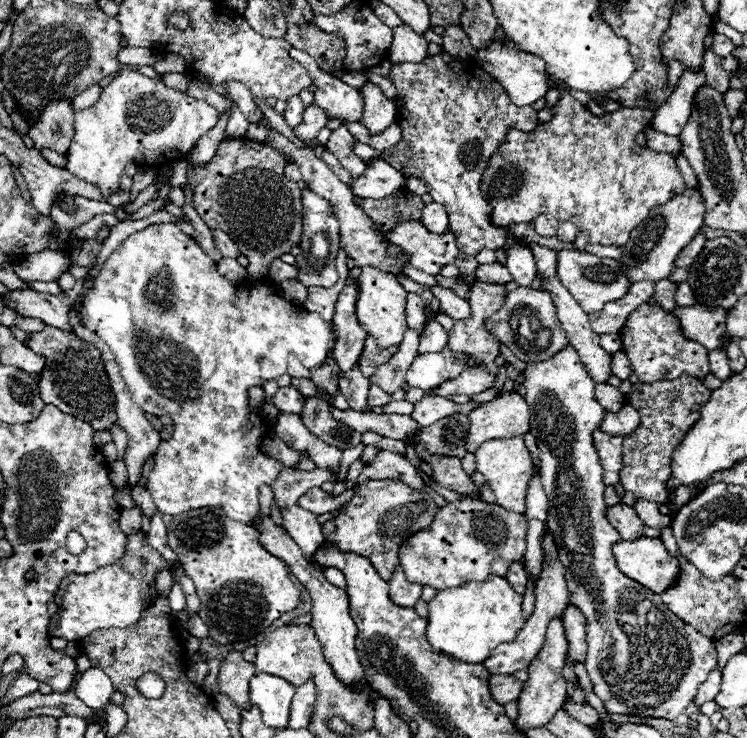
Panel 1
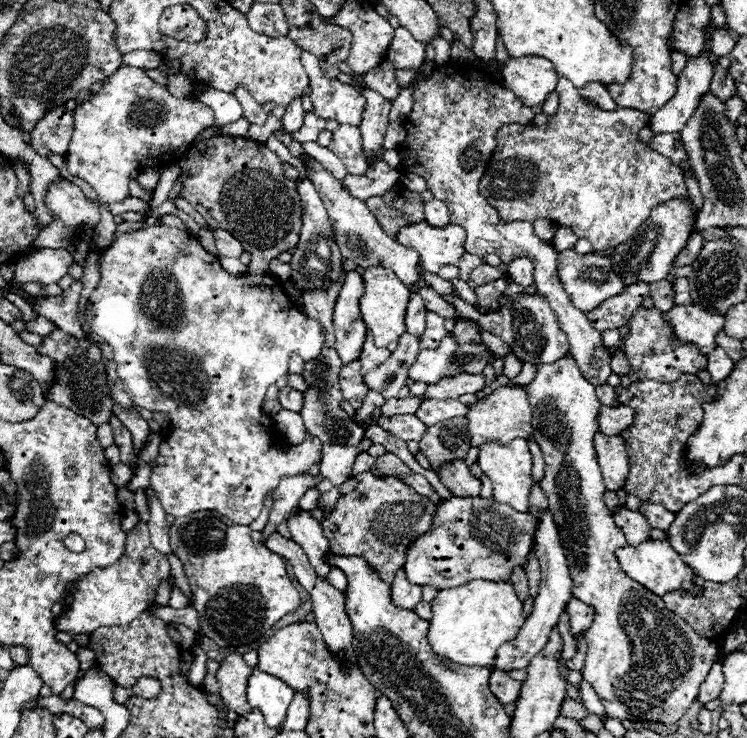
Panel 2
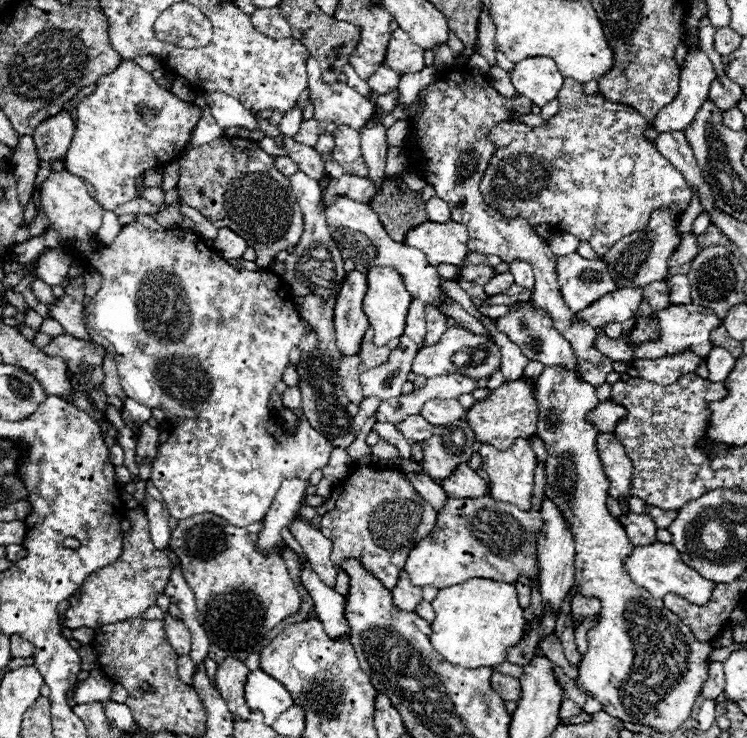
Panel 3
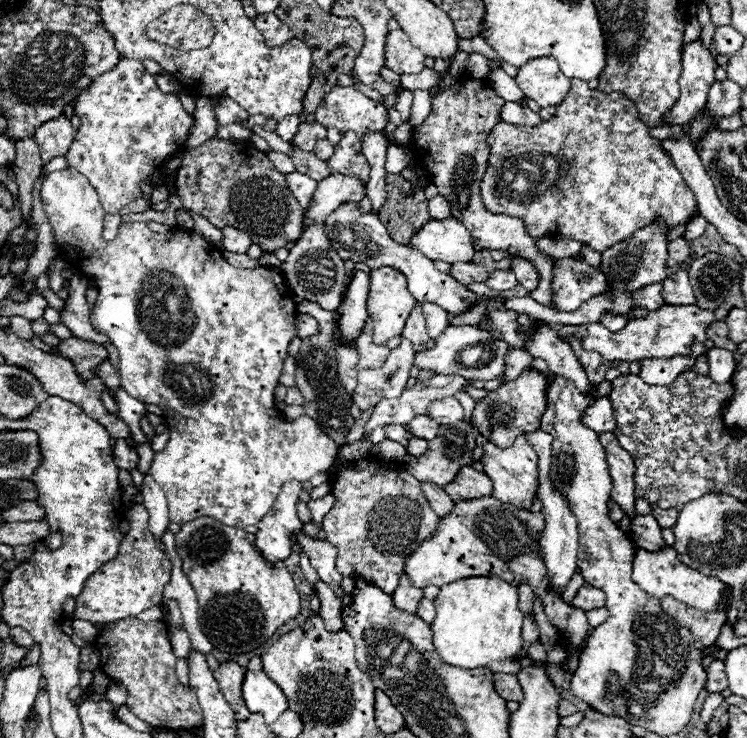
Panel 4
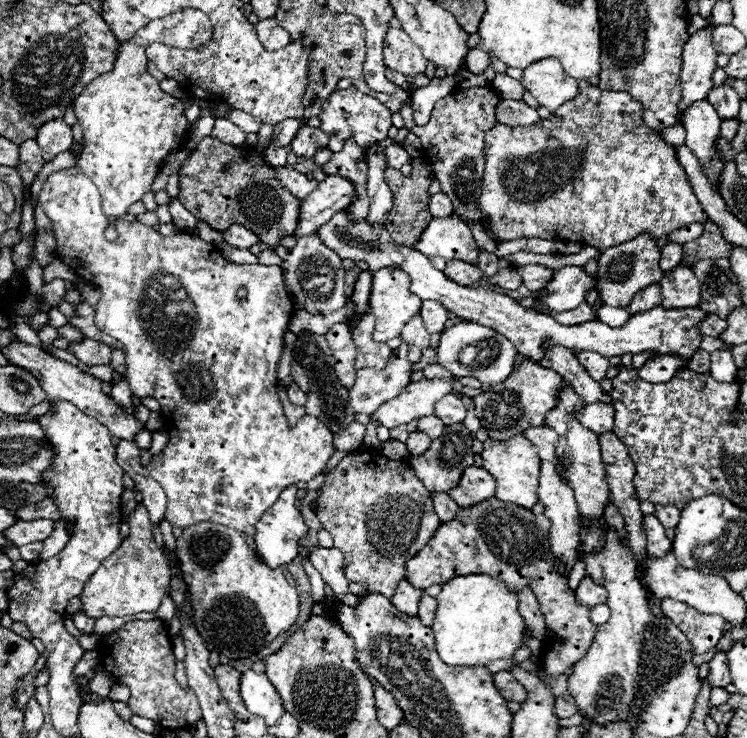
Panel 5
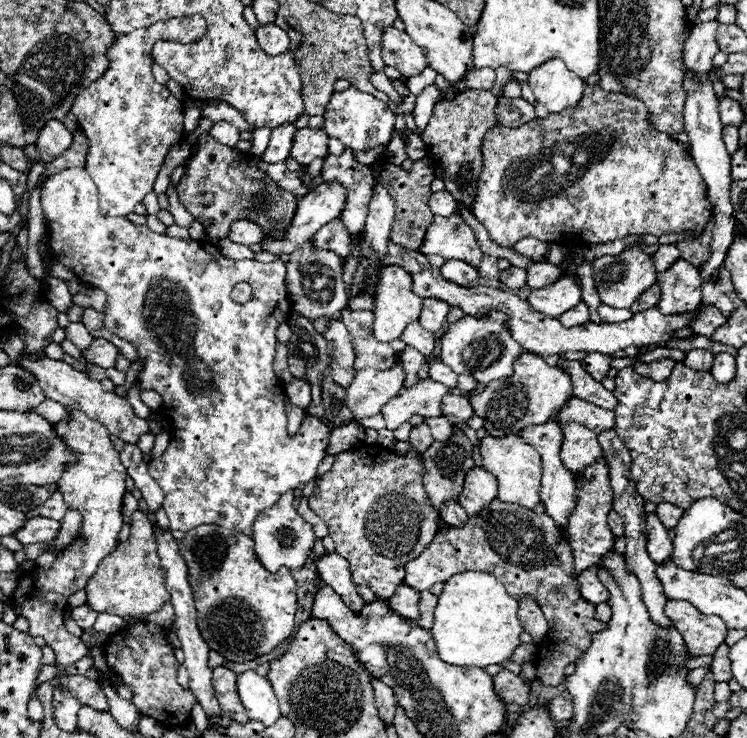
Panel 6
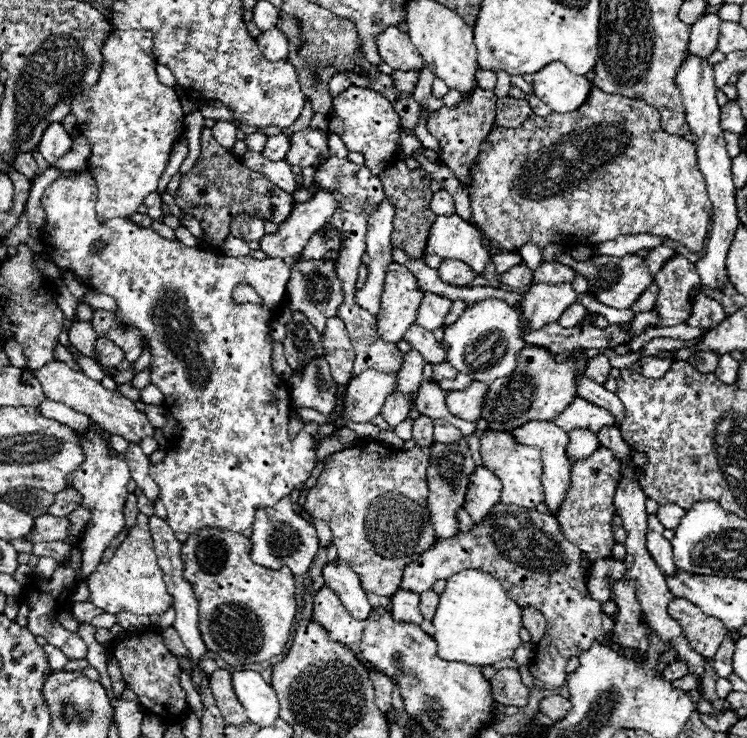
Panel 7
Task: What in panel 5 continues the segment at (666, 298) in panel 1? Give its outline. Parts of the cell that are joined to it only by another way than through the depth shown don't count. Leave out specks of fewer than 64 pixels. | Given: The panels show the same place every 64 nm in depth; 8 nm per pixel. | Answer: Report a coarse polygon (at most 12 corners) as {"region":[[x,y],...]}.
{"region":[[652,284],[634,296],[630,314],[656,308],[662,302],[660,284]]}

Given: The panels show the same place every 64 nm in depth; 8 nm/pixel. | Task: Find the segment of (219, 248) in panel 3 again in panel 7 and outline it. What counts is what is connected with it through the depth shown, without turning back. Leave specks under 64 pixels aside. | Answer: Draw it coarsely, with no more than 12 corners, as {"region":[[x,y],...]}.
{"region":[[238,214],[230,234],[246,242],[264,236],[264,222]]}

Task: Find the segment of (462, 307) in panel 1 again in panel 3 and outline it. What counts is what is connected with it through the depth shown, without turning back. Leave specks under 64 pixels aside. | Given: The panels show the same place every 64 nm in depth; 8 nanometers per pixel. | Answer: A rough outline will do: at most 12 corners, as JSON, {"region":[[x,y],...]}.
{"region":[[530,304],[496,326],[530,358],[582,380],[566,338]]}

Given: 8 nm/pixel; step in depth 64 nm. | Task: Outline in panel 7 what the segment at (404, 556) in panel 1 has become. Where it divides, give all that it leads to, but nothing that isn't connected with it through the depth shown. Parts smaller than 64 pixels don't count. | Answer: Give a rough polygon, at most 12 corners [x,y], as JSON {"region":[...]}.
{"region":[[500,502],[436,540],[400,588],[422,594],[474,568],[546,618],[538,688],[610,646],[590,566],[552,514]]}

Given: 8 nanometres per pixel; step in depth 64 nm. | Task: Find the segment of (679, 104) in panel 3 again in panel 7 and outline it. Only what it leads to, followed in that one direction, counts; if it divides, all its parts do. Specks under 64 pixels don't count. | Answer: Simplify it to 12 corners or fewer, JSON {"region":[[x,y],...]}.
{"region":[[702,14],[690,28],[688,50],[708,58],[722,20]]}

